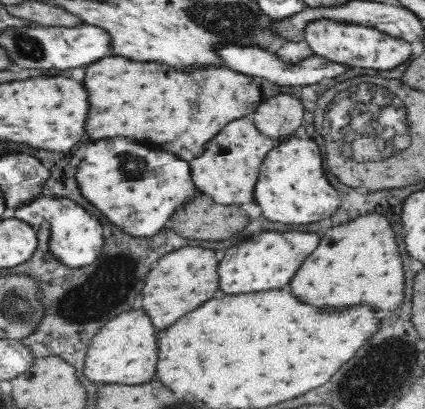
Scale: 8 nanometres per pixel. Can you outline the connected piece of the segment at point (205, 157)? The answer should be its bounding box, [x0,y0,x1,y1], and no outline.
[191,117,275,203]

